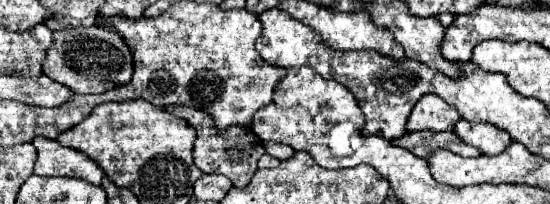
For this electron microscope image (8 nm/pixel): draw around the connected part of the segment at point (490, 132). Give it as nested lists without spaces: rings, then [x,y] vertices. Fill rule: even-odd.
[[[460,118],[454,126],[454,132],[470,146],[478,148],[482,154],[494,156],[500,154],[512,140],[508,132],[492,126],[492,124],[470,124],[464,118]]]

